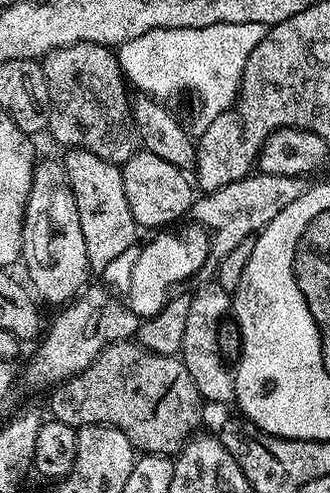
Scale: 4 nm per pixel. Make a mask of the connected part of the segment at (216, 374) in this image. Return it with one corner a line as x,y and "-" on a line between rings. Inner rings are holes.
213,280
199,287
200,291
192,294
190,313
186,320
186,333
182,336
180,354
186,364
186,372
194,379
200,397
205,403
229,402
236,400
236,375
231,365
224,363
220,355
220,325
224,317
229,317
232,309
233,295
223,290
220,283

